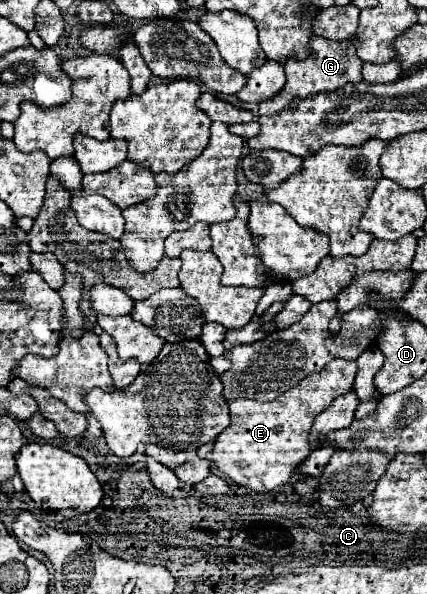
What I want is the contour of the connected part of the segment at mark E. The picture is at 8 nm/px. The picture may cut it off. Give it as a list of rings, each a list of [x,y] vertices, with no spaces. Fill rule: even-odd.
[[[330,360],[322,372],[306,376],[296,388],[290,388],[272,402],[232,400],[230,426],[216,436],[210,460],[222,476],[254,492],[270,492],[286,484],[294,468],[310,454],[308,434],[314,418],[328,408],[336,396],[352,390],[354,376],[354,362]]]

